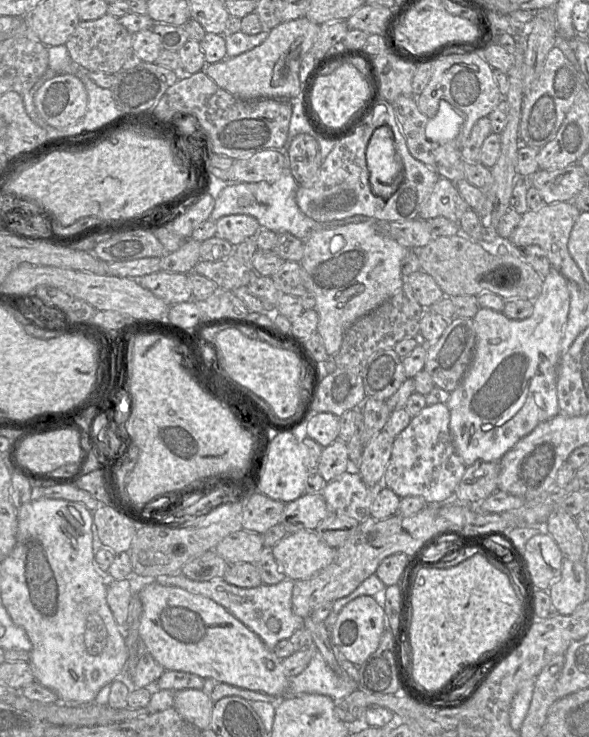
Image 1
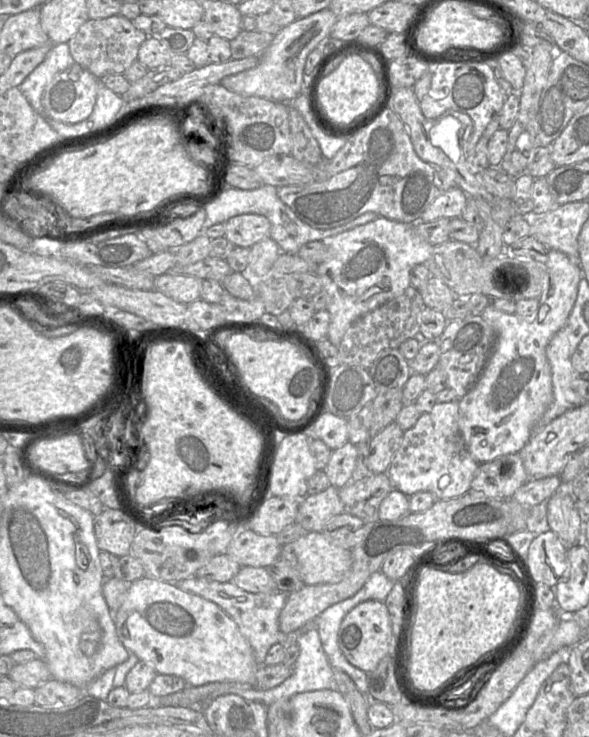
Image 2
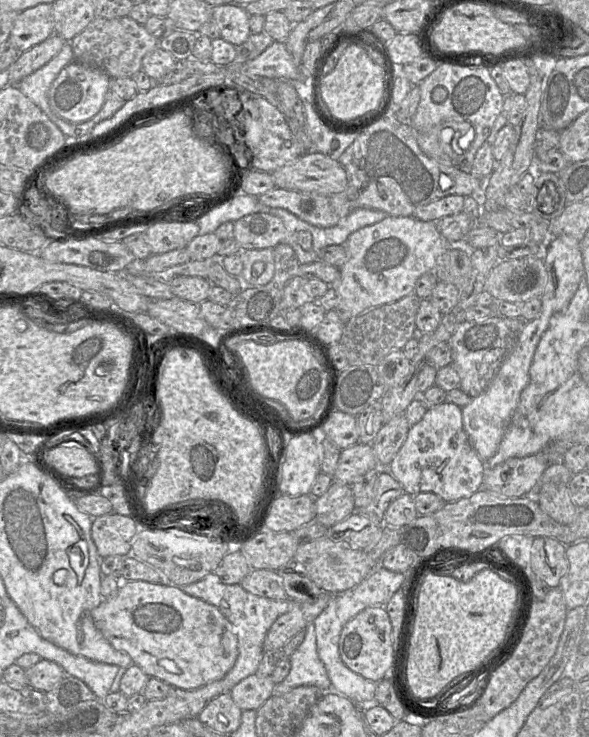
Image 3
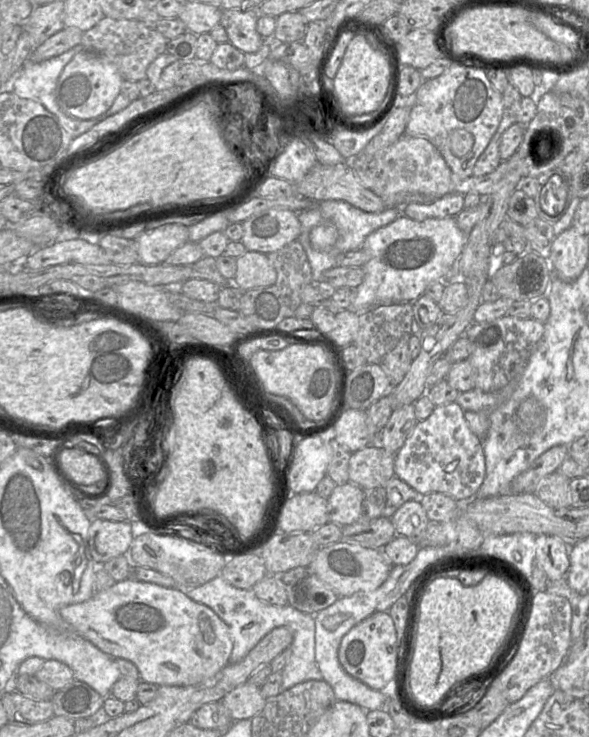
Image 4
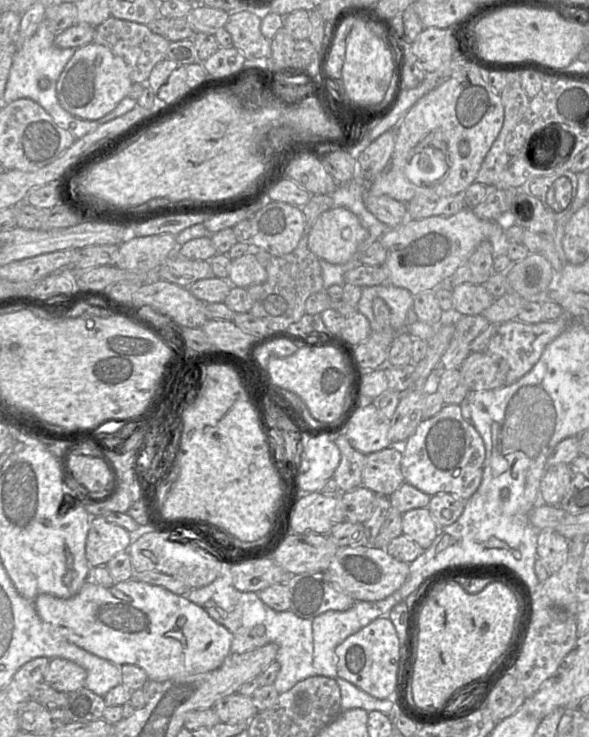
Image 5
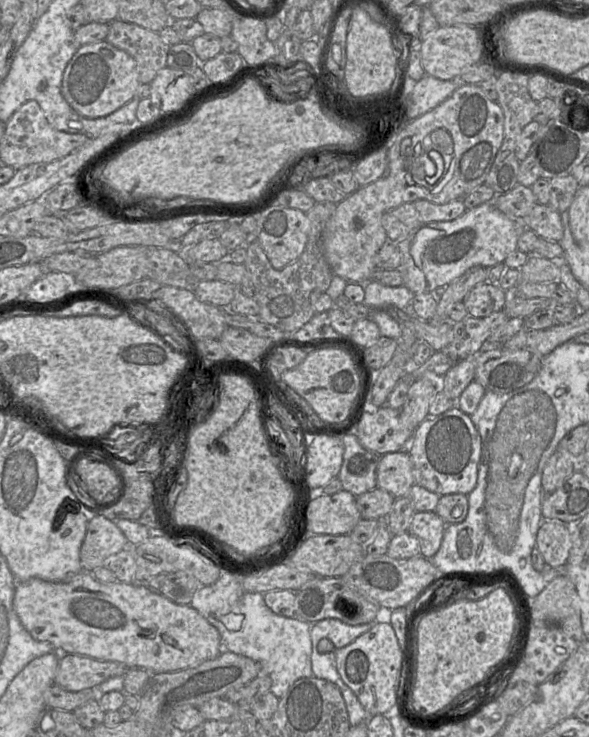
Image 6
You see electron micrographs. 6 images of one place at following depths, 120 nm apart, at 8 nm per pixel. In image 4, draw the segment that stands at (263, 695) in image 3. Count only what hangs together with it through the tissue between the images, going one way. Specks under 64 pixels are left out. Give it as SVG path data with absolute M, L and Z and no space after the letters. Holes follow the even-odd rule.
M246 682L226 694L221 702L232 720L237 721L252 719L264 708L266 699L261 695L260 687Z

